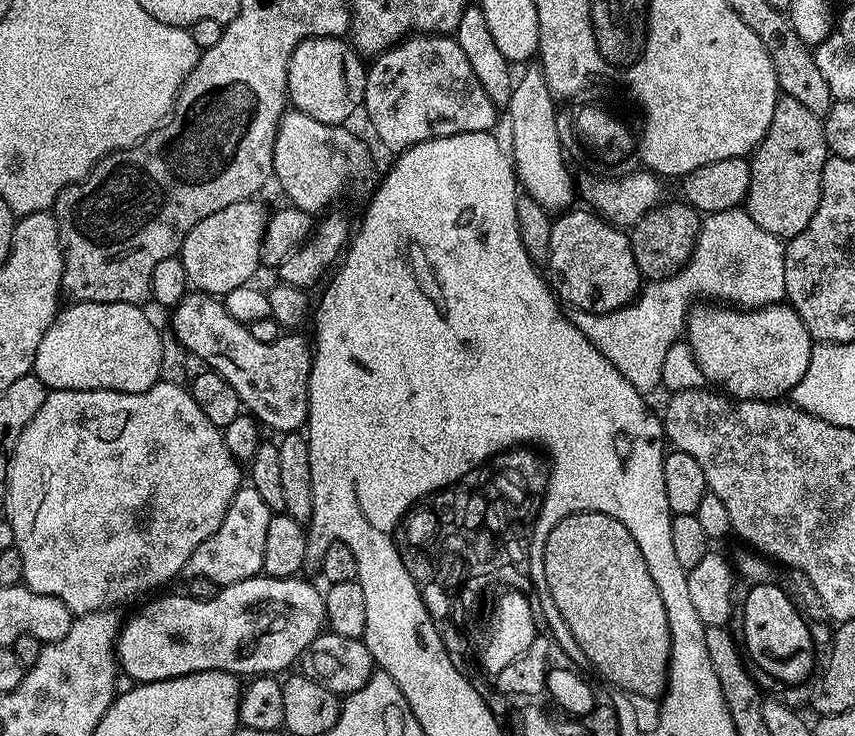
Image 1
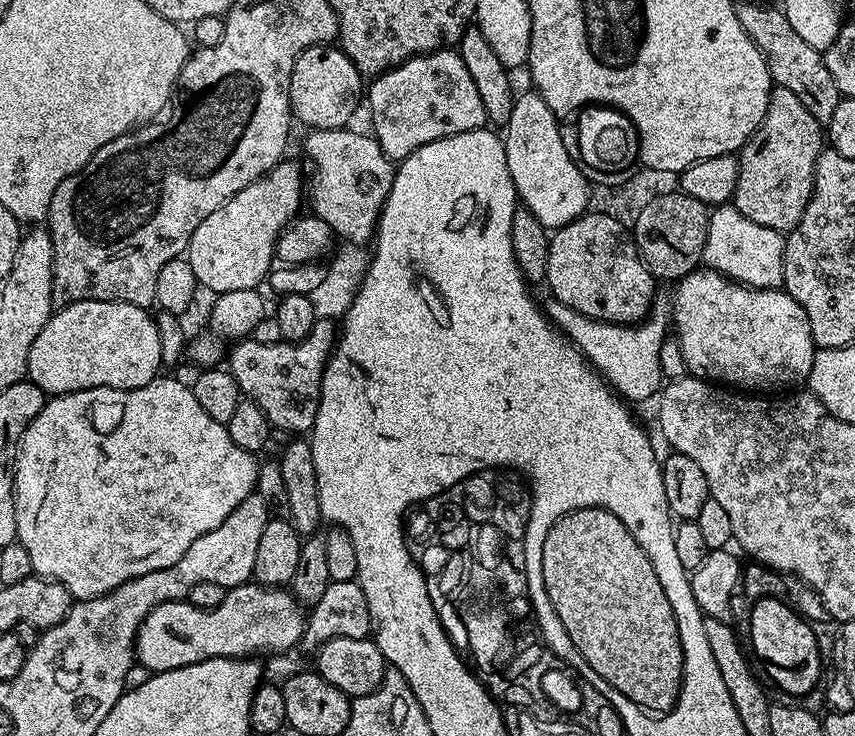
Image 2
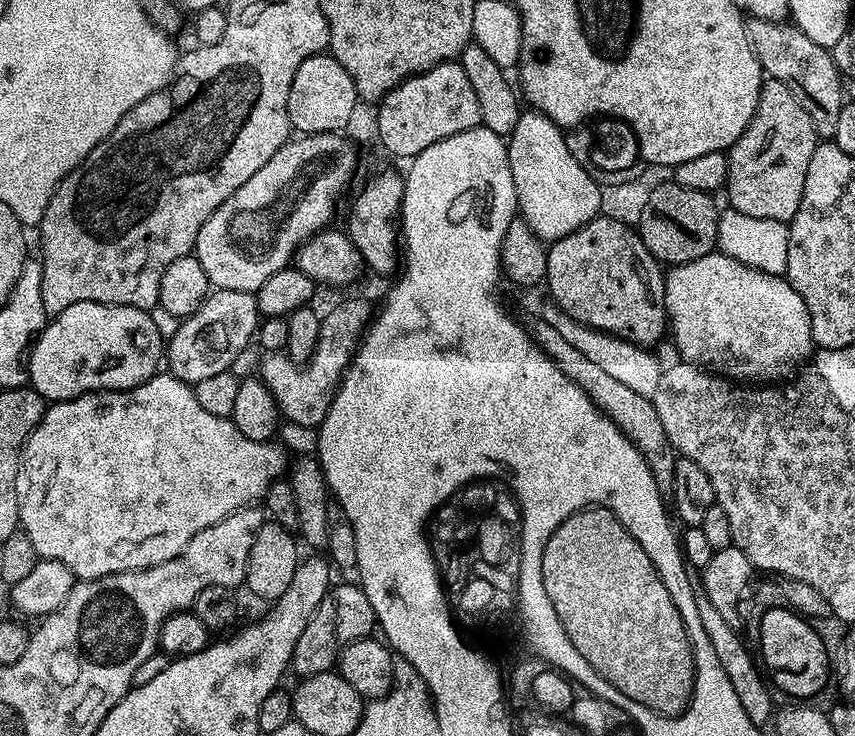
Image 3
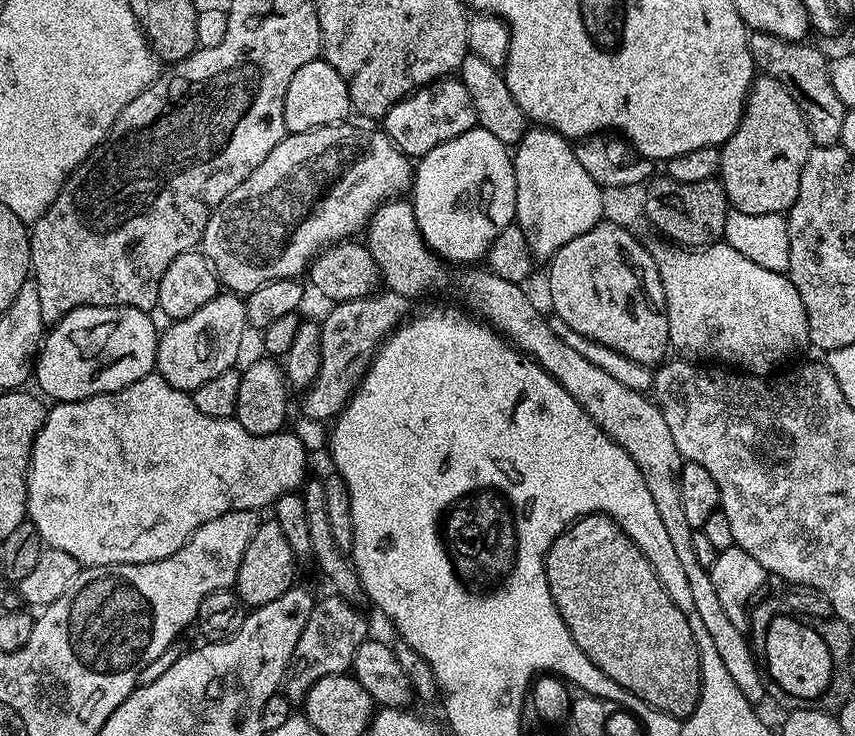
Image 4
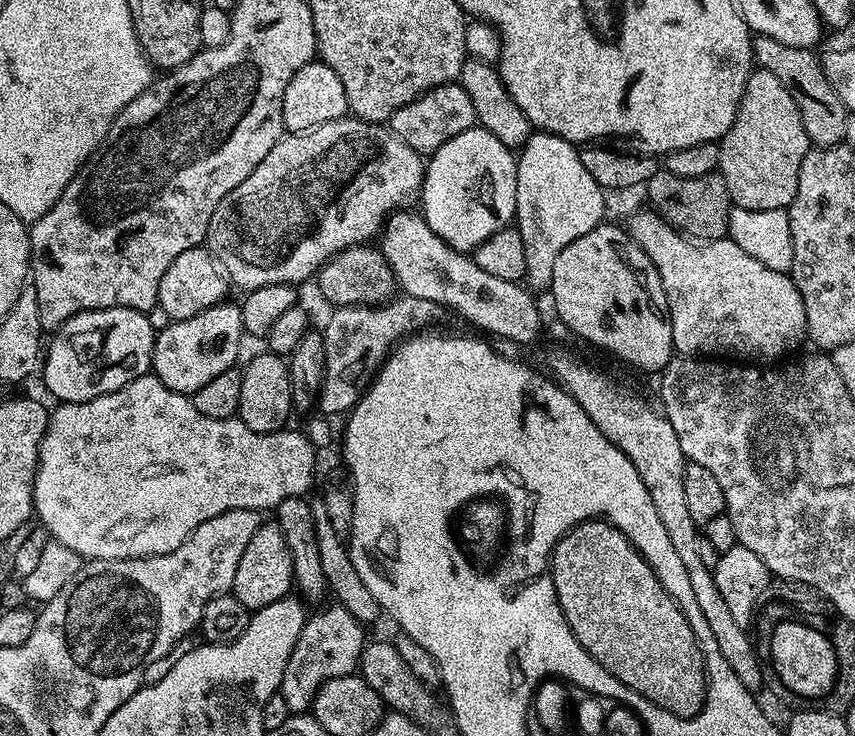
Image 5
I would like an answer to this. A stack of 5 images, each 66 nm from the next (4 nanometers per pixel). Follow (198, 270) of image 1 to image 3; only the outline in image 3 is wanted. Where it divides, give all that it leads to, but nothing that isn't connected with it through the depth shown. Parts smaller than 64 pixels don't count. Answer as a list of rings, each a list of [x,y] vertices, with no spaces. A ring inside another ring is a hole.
[[[317,132],[289,139],[274,154],[274,158],[270,158],[270,162],[254,174],[254,178],[242,182],[242,186],[238,186],[238,190],[234,190],[234,194],[230,194],[230,198],[226,198],[226,202],[222,202],[222,206],[206,218],[202,230],[198,230],[194,255],[202,270],[206,270],[206,278],[213,289],[256,293],[270,274],[278,274],[278,270],[293,263],[296,250],[304,241],[333,223],[336,203],[344,187],[351,182],[352,167],[356,164],[351,142],[342,137],[334,132]]]

